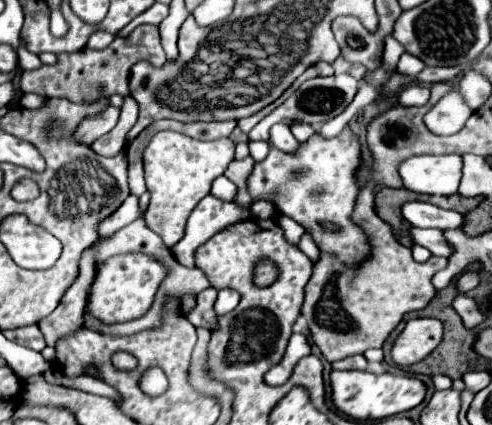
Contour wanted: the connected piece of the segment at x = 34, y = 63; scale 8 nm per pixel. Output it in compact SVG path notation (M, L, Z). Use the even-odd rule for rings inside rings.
M19 38L19 50L17 50L17 54L19 54L19 64L21 64L21 68L25 68L25 70L35 70L35 68L41 66L39 56L27 50L23 38Z

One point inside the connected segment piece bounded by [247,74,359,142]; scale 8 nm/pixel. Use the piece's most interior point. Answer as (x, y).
(319, 100)

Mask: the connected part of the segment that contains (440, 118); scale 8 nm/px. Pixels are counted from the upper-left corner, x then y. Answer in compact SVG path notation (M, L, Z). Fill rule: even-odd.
M453 90L425 114L423 122L429 132L449 136L459 132L471 114L473 112L467 108L467 104L463 104L463 98L459 96L459 90Z

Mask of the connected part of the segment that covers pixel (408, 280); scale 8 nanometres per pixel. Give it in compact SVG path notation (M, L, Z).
M371 186L361 188L353 220L361 224L371 238L371 258L359 268L349 270L333 256L321 254L321 260L315 264L313 276L305 288L305 302L301 308L301 314L309 320L315 344L329 362L363 354L369 348L381 348L407 312L423 310L431 302L437 292L431 284L431 276L448 264L447 258L437 256L431 256L425 264L413 260L411 248L401 246L393 236L391 226L379 220Z

